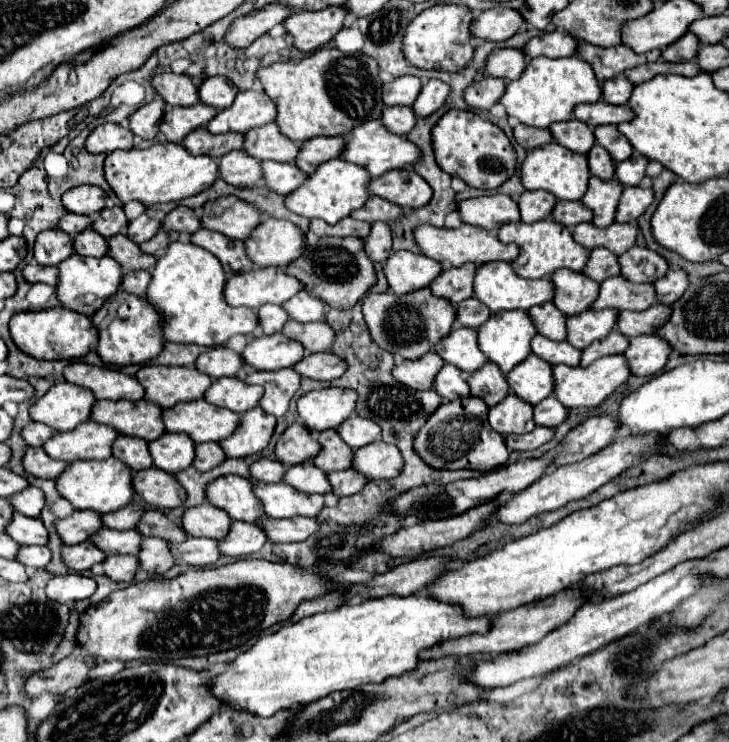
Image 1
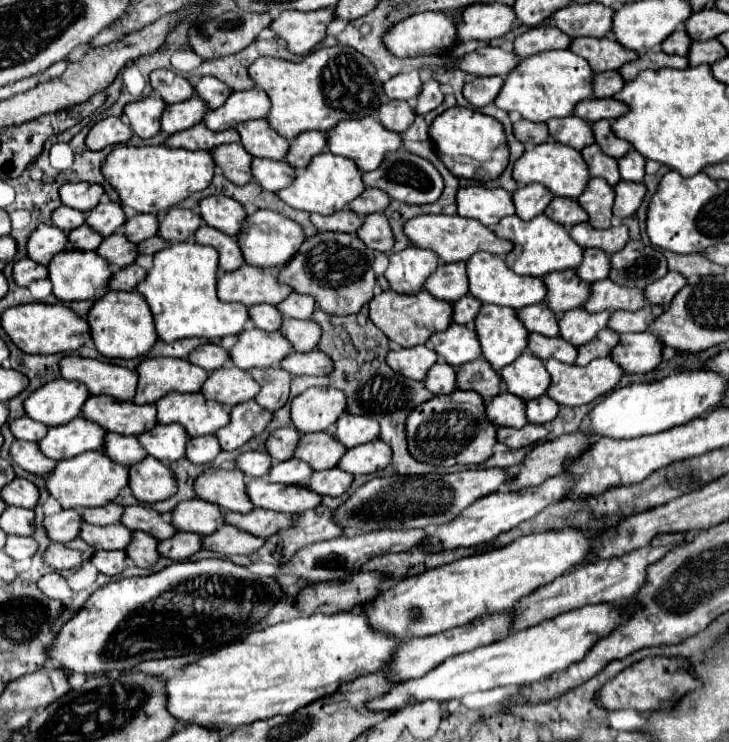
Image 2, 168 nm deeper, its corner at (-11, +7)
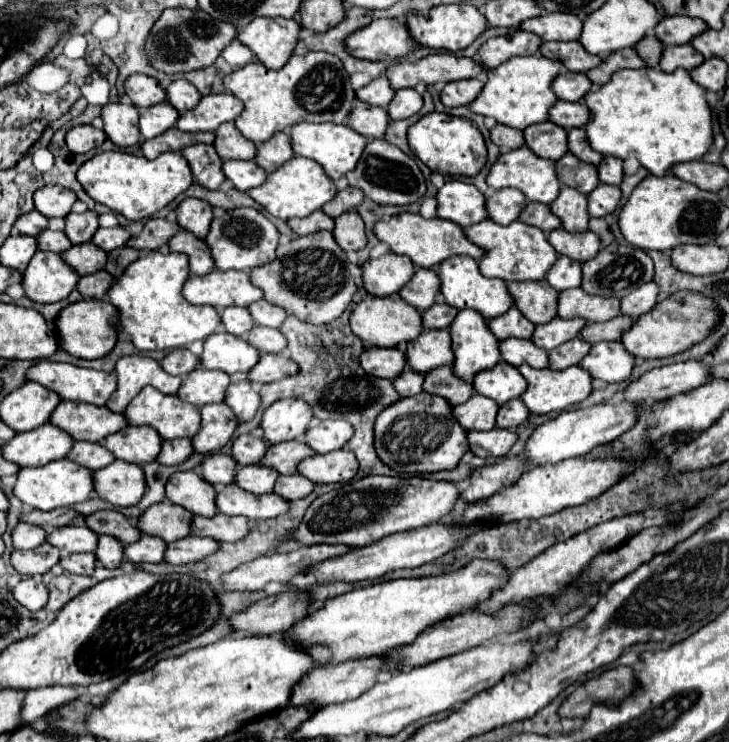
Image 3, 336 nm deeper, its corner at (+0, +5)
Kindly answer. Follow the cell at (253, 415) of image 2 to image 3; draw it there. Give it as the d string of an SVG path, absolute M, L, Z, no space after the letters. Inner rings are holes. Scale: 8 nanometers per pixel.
M224 403L200 407L200 417L200 431L192 437L192 447L198 453L214 453L224 447L238 425L234 413Z

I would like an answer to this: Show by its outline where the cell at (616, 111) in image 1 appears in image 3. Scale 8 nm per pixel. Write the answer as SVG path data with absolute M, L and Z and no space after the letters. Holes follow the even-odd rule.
M556 101L550 109L550 121L568 129L574 127L584 127L588 123L590 115L588 115L588 107L584 107L584 103L570 103L570 101Z

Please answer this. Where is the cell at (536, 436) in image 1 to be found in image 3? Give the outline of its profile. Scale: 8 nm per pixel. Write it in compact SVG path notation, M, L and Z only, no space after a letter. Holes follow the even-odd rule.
M490 429L490 431L468 431L466 433L470 451L478 457L502 457L516 443L516 433L506 429Z

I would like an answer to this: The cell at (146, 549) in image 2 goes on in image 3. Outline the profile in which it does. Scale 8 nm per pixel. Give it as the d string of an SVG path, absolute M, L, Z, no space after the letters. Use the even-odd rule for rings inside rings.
M100 535L96 547L96 559L102 563L102 567L116 569L124 561L124 545L118 539Z

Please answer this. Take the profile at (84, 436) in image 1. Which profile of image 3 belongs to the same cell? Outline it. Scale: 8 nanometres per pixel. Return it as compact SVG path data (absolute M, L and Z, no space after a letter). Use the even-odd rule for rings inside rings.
M44 423L32 431L16 433L14 439L2 447L2 455L20 467L42 467L44 463L64 459L72 449L72 443L68 433Z

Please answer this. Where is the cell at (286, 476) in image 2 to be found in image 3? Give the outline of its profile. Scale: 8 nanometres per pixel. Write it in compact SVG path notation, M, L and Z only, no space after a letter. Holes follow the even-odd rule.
M248 465L248 467L238 469L234 483L238 487L242 487L244 491L250 491L254 495L262 495L262 493L272 491L276 479L278 479L278 473L274 469L262 467L262 465Z

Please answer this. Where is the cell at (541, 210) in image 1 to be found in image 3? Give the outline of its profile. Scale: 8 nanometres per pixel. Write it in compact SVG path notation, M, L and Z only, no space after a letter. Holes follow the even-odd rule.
M500 189L494 191L488 199L486 199L486 211L488 217L500 225L508 225L512 221L518 219L520 211L524 209L524 195L516 189Z

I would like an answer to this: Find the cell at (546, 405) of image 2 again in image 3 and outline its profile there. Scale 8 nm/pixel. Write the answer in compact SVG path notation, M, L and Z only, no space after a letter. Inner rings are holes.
M512 399L508 403L504 403L498 409L498 417L496 417L496 427L502 429L510 429L514 431L518 425L522 425L528 419L528 409L524 407L524 403L520 399Z

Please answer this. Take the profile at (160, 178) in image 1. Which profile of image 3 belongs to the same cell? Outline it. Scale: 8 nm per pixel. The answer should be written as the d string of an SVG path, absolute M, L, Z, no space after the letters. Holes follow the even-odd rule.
M106 151L86 161L76 177L96 203L106 205L130 221L152 217L192 185L192 171L180 153L162 153L148 161L142 155Z

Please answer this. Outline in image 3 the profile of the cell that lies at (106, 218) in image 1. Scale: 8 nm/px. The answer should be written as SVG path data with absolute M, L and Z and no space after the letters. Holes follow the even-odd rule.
M86 211L86 213L80 213L80 215L78 213L68 213L64 221L66 221L64 233L74 245L90 241L92 235L98 229L98 215L94 211Z

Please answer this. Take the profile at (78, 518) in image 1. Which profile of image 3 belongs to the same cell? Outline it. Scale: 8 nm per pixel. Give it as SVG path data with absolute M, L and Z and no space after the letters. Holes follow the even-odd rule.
M18 523L16 529L12 531L12 547L18 551L36 549L44 541L46 541L46 531L30 523Z

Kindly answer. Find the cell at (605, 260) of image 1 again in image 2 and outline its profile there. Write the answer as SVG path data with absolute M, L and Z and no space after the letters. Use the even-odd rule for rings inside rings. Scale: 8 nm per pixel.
M585 249L583 263L577 267L577 273L587 283L607 279L607 273L611 273L609 253L603 253L601 249Z

